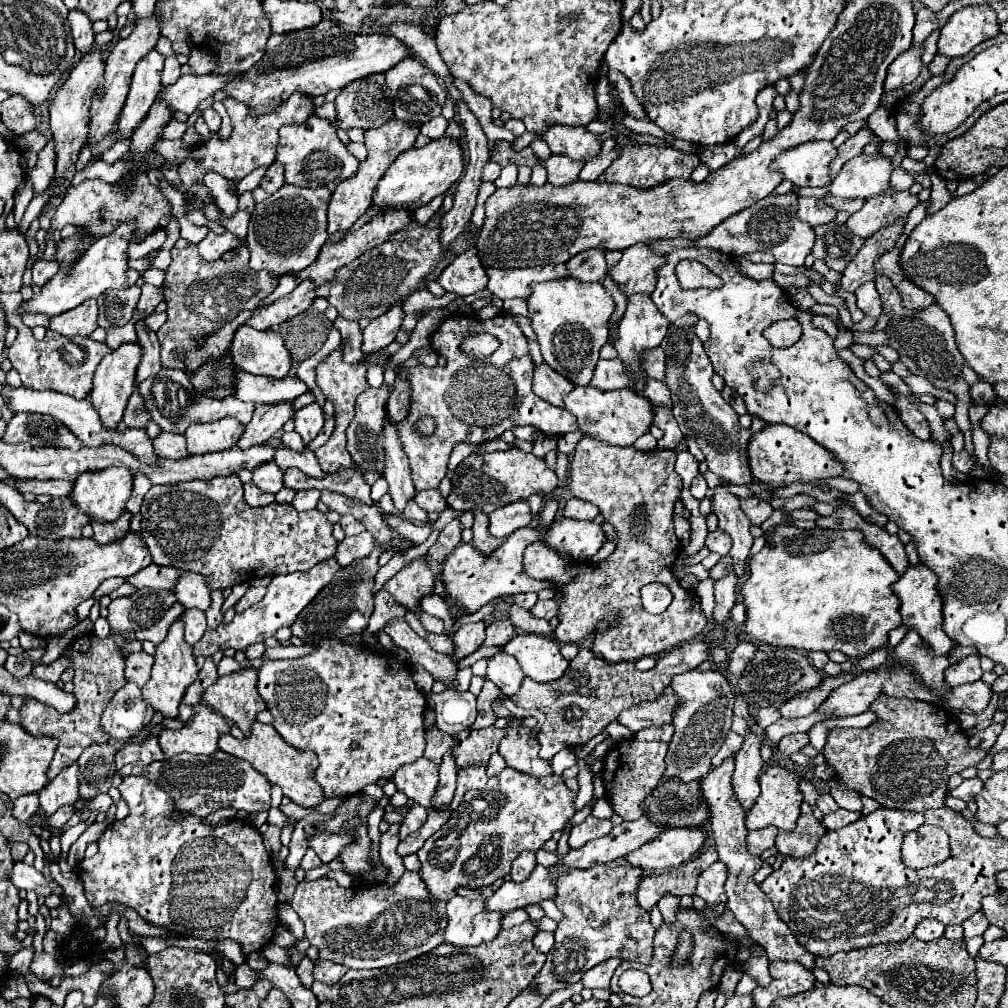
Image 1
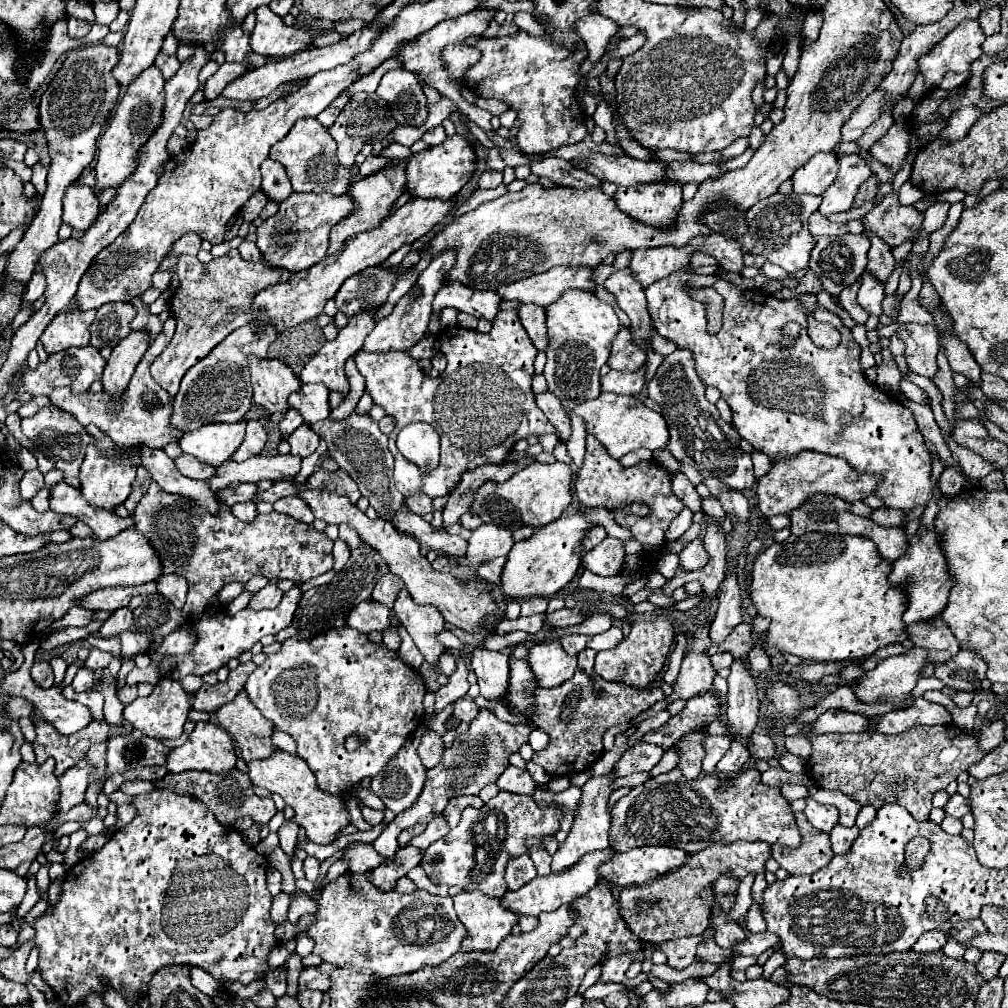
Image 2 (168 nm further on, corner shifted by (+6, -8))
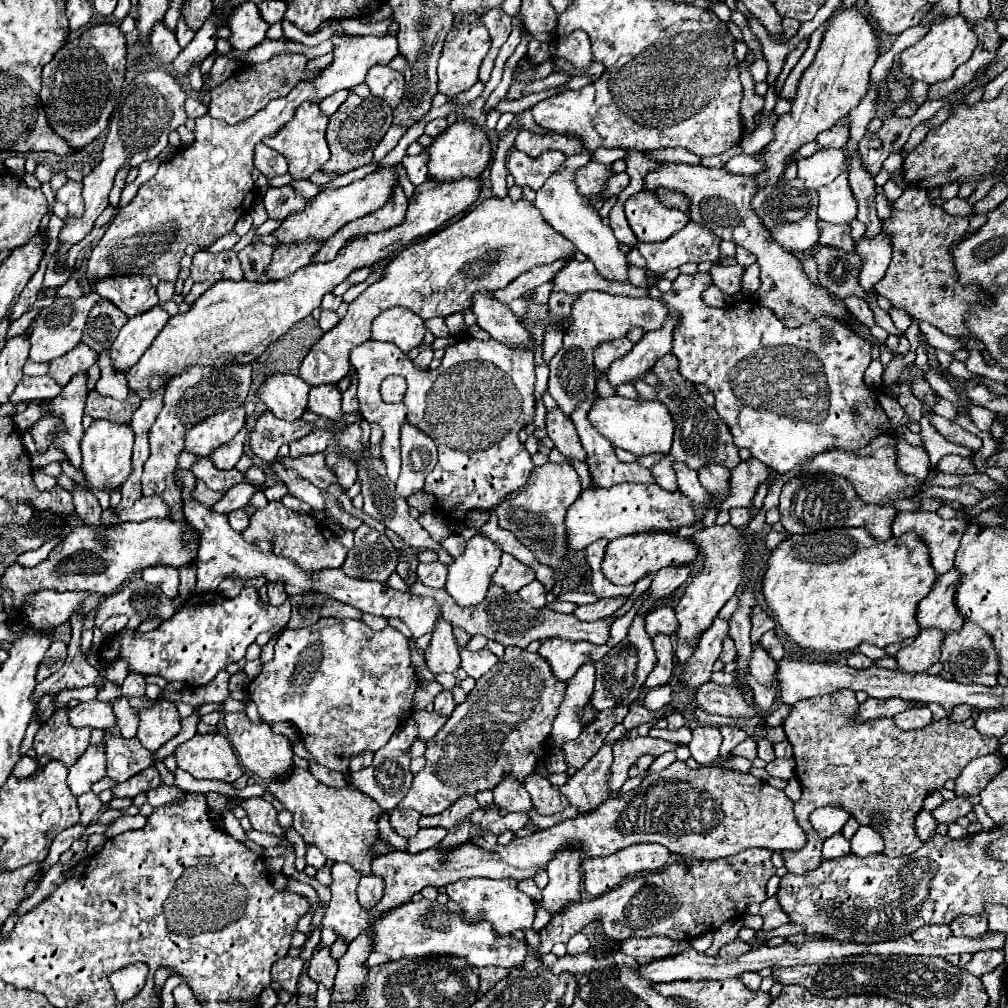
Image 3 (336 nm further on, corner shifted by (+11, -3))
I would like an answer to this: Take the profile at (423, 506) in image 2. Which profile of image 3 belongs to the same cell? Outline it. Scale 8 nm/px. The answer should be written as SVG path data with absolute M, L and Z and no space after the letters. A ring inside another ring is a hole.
M408 422L402 424L400 432L402 472L396 482L396 494L410 498L412 494L422 492L426 476L436 466L436 444L428 434Z

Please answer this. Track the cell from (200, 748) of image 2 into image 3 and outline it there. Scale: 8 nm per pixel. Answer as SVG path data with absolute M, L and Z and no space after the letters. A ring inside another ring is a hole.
M220 732L196 734L178 746L174 756L178 768L190 772L194 778L214 778L232 784L242 774L232 746Z

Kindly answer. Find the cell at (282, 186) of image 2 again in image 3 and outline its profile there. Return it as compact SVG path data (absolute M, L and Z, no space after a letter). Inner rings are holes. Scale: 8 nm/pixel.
M258 144L254 150L254 166L266 176L266 178L276 178L288 174L288 164L286 160L272 148Z

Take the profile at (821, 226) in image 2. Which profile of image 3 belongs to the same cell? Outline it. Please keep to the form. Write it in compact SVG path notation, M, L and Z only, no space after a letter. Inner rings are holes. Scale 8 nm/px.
M818 220L818 228L820 228L818 244L844 248L844 250L854 248L854 240L850 236L850 226L848 224L830 224L830 222L824 222L824 220Z

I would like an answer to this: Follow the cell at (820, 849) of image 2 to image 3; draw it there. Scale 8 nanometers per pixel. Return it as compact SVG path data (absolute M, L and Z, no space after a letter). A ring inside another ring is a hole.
M844 689L842 692L830 694L830 696L820 696L820 698L810 698L810 700L800 700L794 704L792 712L784 720L782 728L786 732L786 738L794 746L794 760L796 760L796 778L802 784L802 798L794 802L794 812L798 824L804 828L808 842L802 850L784 850L784 866L792 874L806 874L810 870L816 870L820 866L822 858L823 840L819 839L818 833L812 830L808 822L808 814L814 808L826 806L826 804L840 804L846 812L852 812L856 816L858 824L868 824L870 816L874 812L886 814L886 828L882 830L884 838L884 854L886 856L906 856L916 852L922 846L920 836L916 834L916 814L922 810L924 798L932 790L942 790L944 782L948 778L956 778L960 770L974 758L986 756L998 750L998 738L988 738L982 736L974 728L974 720L966 722L950 722L948 718L936 720L930 726L922 730L910 730L902 732L896 728L892 718L880 718L864 724L854 724L852 718L858 711L859 702L856 699L855 692L850 689Z

